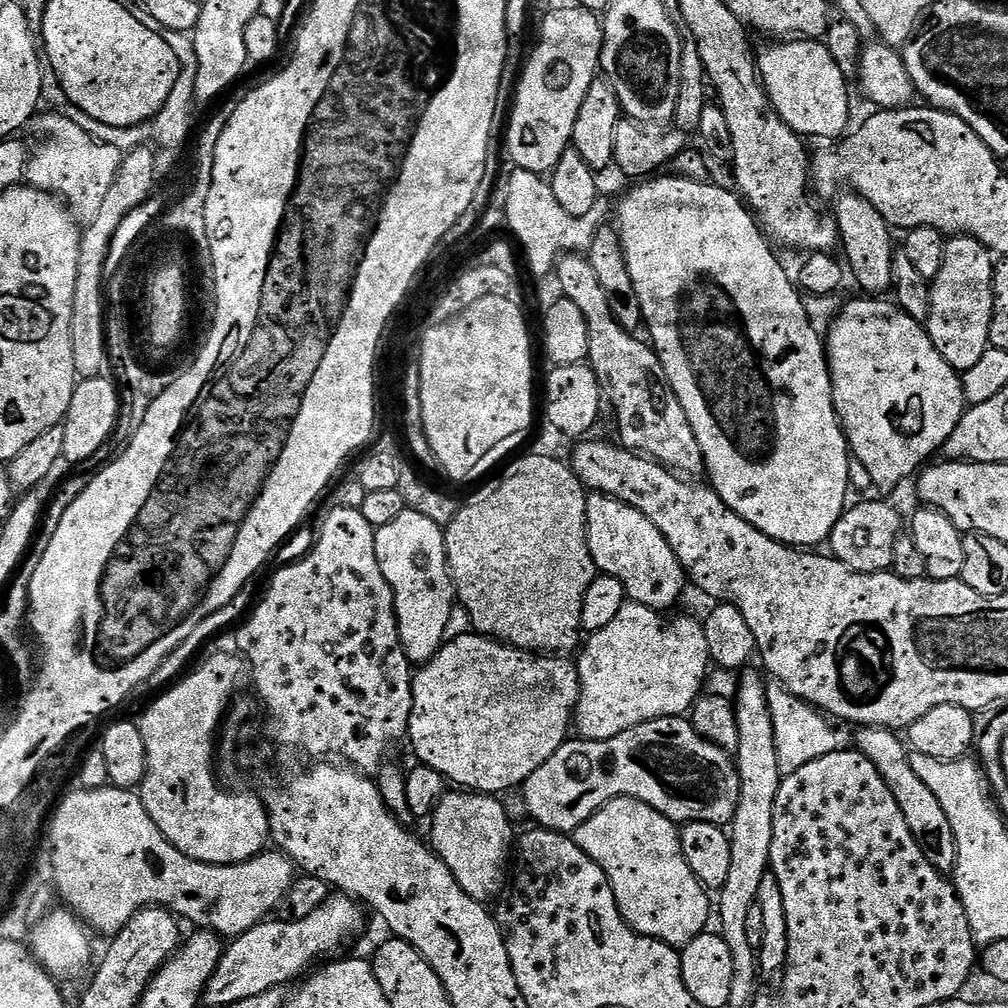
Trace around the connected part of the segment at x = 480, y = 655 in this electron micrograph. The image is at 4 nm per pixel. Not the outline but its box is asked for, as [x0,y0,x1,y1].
[407,631,580,794]

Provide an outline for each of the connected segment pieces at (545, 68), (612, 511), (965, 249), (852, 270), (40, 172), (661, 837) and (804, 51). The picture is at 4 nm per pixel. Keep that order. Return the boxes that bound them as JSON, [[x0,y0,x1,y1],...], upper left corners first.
[[508,6,604,174],[586,492,686,610],[926,236,996,374],[834,190,893,293],[27,111,125,221],[574,796,709,950],[756,38,850,141]]

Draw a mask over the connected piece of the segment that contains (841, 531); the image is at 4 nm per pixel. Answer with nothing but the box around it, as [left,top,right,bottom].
[830,500,902,572]

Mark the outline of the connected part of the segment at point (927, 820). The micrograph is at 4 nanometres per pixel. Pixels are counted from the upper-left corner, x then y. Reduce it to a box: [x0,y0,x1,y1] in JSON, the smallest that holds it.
[855,727,958,874]

